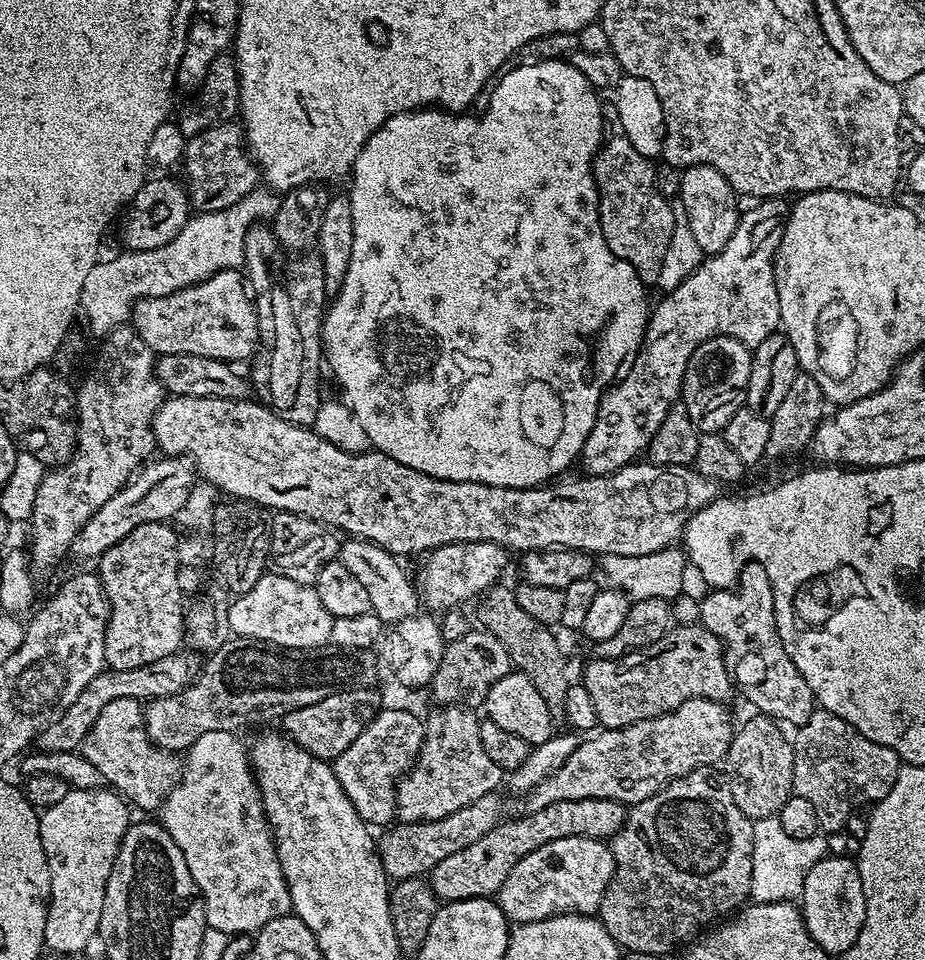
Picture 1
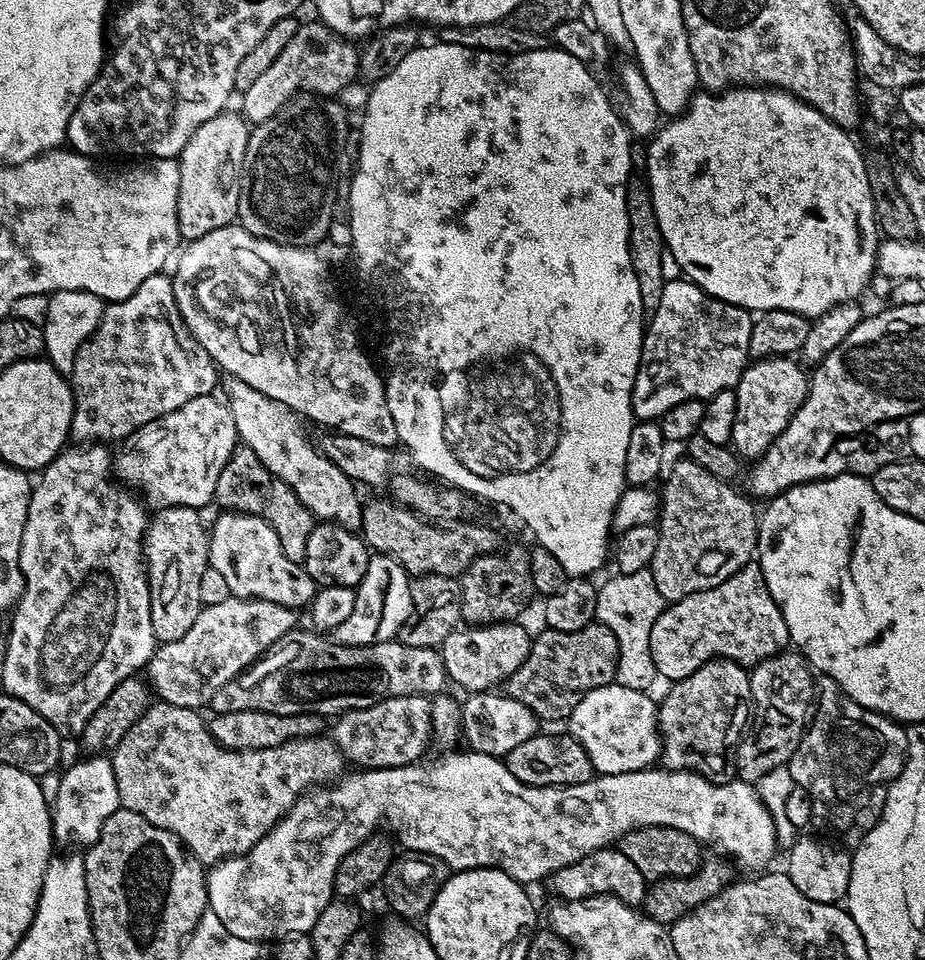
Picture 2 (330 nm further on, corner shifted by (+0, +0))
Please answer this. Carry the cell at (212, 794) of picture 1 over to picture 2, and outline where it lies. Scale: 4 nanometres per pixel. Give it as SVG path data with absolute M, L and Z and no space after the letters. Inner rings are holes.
M471 750L460 751L445 751L443 754L440 754L444 756L438 757L433 764L415 762L403 765L400 768L352 770L354 772L350 773L351 771L349 771L347 774L341 775L339 779L329 783L327 786L320 786L315 790L305 793L296 801L296 805L291 808L288 814L283 816L247 854L243 856L228 856L226 859L219 860L217 864L213 864L207 869L206 883L208 885L208 907L210 911L218 916L222 925L226 926L235 937L253 940L255 942L263 942L262 940L275 942L281 940L284 936L293 936L295 932L310 933L315 922L318 921L318 916L334 900L334 893L336 891L334 874L338 870L342 858L346 858L346 854L350 854L350 850L354 850L362 841L373 835L379 829L376 827L383 820L396 831L397 837L395 836L395 839L397 841L400 839L408 847L405 849L409 853L425 852L431 856L436 856L442 862L446 862L449 869L452 870L500 868L506 874L510 874L510 878L514 878L519 884L525 886L532 886L535 880L547 881L558 870L562 870L566 866L570 866L574 862L586 858L586 854L594 854L599 848L615 845L627 832L631 832L633 828L645 828L646 826L666 826L674 830L682 830L696 840L699 840L701 845L708 847L709 844L710 847L717 848L720 851L717 853L723 854L729 861L735 862L737 865L740 863L744 868L756 868L752 870L767 869L771 865L768 863L775 858L776 851L778 851L776 827L774 826L774 818L770 814L770 810L766 810L759 791L751 783L744 783L739 778L732 778L727 782L717 782L715 780L707 780L706 777L699 776L696 772L673 772L663 766L653 766L643 768L641 772L627 772L626 774L614 774L613 776L597 775L595 778L582 782L581 784L566 784L562 788L535 788L534 786L526 786L522 782L518 782L518 778L514 778L514 774L510 774L510 770L504 765L503 759Z

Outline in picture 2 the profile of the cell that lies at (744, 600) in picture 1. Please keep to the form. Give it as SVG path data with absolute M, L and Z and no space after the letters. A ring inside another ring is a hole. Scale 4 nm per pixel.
M749 562L745 568L726 578L726 582L710 590L698 590L686 598L669 603L650 632L650 655L654 660L657 677L665 676L668 682L686 678L706 662L717 658L755 666L766 658L785 651L789 644L786 622L766 586L760 565L756 562Z

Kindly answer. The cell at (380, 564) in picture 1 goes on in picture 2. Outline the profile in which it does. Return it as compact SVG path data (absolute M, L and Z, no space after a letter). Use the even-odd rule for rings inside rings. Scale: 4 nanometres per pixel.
M225 375L222 392L223 388L222 396L234 418L239 443L250 446L250 450L262 458L262 466L270 470L273 478L286 482L317 521L359 529L364 507L356 493L357 485L349 476L342 474L342 470L338 470L338 466L334 466L334 462L330 462L330 458L326 458L313 441L312 444L308 441L301 417L286 405L274 402L274 398L266 398L266 394L254 390L254 386L246 386L242 378Z

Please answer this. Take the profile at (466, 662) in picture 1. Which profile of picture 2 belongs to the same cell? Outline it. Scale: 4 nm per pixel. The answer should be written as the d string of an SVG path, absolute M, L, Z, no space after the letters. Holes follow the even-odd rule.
M505 547L482 558L474 558L464 575L459 577L462 594L460 619L465 625L503 624L515 621L524 612L524 607L534 597L530 578L529 549Z

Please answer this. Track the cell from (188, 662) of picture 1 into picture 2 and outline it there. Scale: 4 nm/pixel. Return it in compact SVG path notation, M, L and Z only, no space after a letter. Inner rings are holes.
M234 595L215 606L203 606L198 618L194 618L194 626L178 642L160 644L148 659L147 683L163 703L203 709L203 704L211 705L214 694L226 682L245 672L263 653L285 639L297 627L296 616L297 609L278 606L278 602L247 600Z

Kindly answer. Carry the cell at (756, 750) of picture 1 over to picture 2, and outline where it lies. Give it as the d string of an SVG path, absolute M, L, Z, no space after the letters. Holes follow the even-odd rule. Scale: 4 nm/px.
M785 650L776 656L766 658L751 669L750 690L752 691L751 707L754 711L751 713L746 733L736 747L734 770L744 783L756 784L771 770L785 767L804 737L804 729L810 723L810 713L814 708L814 672L799 652Z

